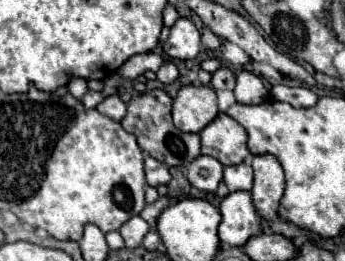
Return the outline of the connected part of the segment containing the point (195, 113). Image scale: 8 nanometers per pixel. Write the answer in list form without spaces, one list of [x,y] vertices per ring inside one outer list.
[[[184,85],[174,97],[172,119],[184,133],[198,133],[218,115],[216,91],[210,85]]]

